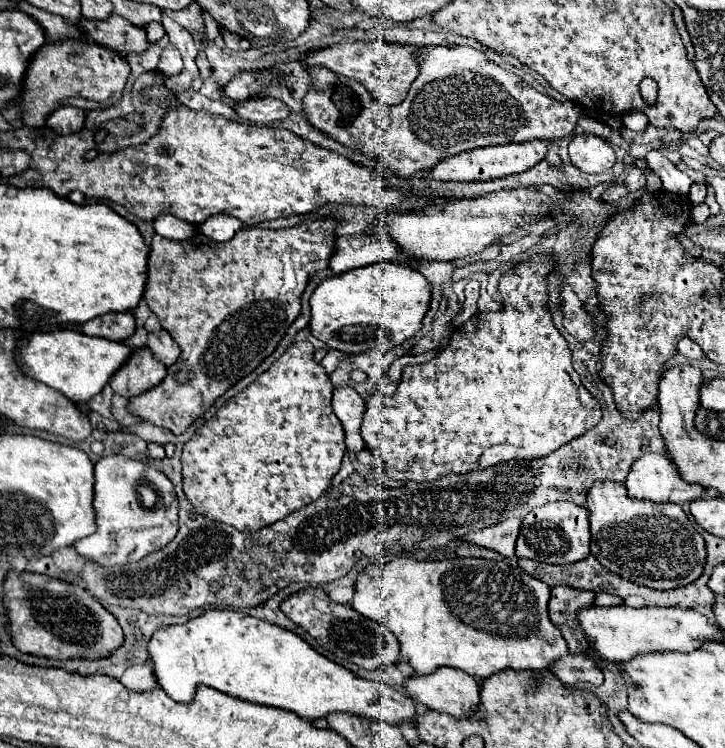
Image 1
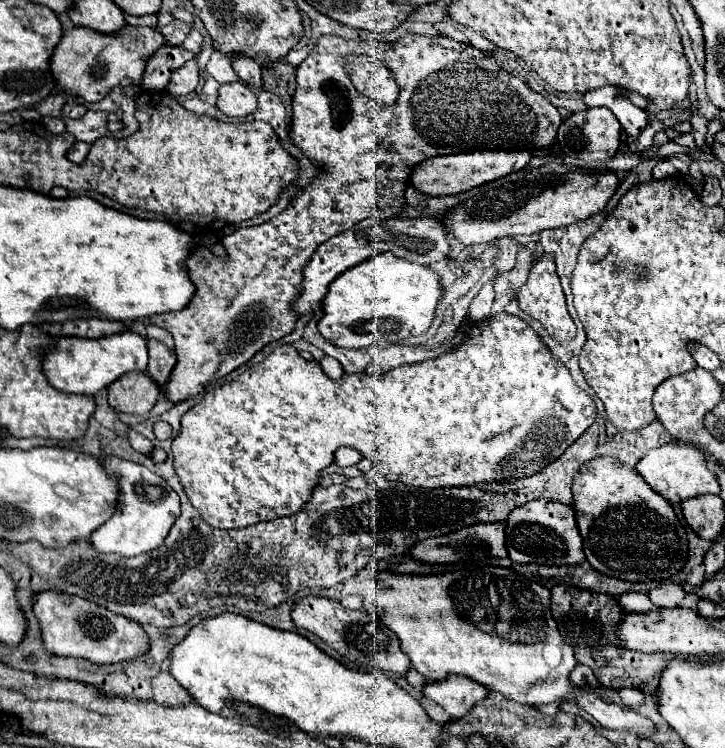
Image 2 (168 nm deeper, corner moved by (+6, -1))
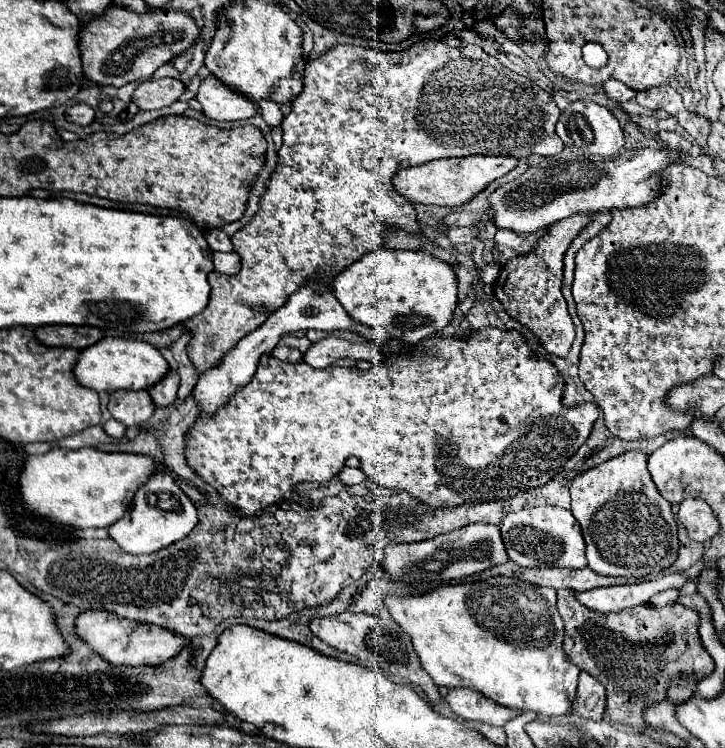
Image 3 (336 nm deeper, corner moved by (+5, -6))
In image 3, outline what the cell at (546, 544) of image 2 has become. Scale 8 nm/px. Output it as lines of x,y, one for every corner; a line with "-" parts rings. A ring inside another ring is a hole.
530,507
518,513
508,513
500,525
502,541
506,545
508,557
520,567
586,567
586,545
580,533
580,525
568,509
562,507

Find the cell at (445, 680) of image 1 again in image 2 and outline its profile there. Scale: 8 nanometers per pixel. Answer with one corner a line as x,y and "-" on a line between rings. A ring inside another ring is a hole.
447,676
445,680
427,682
423,686
423,698
439,704
451,718
463,718
475,702
487,696
487,688
465,676

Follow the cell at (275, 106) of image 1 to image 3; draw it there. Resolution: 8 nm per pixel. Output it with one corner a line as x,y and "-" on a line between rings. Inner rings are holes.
212,75
202,79
196,99
202,105
202,113
216,121
238,121
254,117
258,113
256,103
236,91
232,93
230,87
222,85

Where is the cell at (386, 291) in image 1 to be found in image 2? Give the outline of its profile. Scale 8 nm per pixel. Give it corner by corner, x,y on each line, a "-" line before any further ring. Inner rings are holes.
381,252
349,268
329,284
321,302
323,318
317,330
327,342
345,350
369,348
379,340
381,346
399,344
411,336
423,334
431,326
439,300
441,282
429,266
401,260
391,252

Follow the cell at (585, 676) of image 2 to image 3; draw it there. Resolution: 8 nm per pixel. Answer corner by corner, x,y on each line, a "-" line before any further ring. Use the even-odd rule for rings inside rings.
582,671
578,681
578,701
574,703
574,715
600,721
604,715
604,705
606,705
604,687
592,675

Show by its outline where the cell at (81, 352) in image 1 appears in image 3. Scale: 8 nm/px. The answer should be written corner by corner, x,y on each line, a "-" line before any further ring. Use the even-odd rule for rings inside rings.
104,337
102,341
90,345
90,349
80,351
80,359
74,367
74,375
80,385
94,391
118,391
118,389
150,389
170,371
168,361
162,353
146,341
122,339
122,337

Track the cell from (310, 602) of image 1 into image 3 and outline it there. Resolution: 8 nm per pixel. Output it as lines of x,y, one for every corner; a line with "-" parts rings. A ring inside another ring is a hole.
338,613
334,617
314,619
310,623
310,629
316,637
320,637
330,647
356,657
360,663
368,663
368,667
380,669
392,681
412,683
412,685
422,687
422,691
428,695
432,707
438,711
438,703
442,703
438,687
434,685
434,681
430,681
430,675
424,673
424,669
420,667
420,661
418,661
418,655
414,653
410,635
404,633
396,621
382,619
376,615
368,615
368,613

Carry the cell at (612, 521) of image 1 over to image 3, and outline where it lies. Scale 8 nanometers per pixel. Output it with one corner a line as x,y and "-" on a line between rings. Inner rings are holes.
630,451
596,465
570,485
572,515
586,539
588,567
600,575
646,577
668,569
678,555
672,505
658,493
646,467
648,453

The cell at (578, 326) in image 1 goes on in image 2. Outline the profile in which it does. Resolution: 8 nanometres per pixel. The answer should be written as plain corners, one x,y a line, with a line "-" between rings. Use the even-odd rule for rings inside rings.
541,256
533,268
529,270
529,278
527,278
527,284
523,284
517,292
517,300
519,300
519,306
523,312
527,312
529,316
537,318
545,328
547,332
561,344
567,344
573,340
575,336
575,324
567,312
567,304
565,304
565,294
563,294
563,288
559,284
559,276
555,272
555,262
551,256

